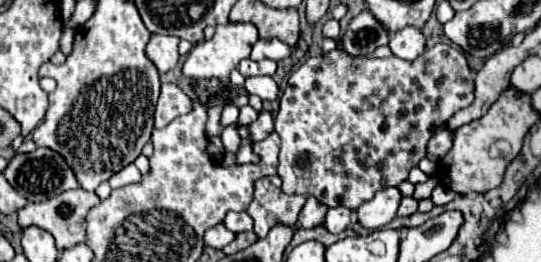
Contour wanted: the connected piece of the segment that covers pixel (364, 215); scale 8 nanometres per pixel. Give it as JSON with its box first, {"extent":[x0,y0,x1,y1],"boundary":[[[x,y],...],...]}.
{"extent":[357,188,401,230],"boundary":[[[385,188],[377,192],[369,202],[365,202],[357,210],[359,224],[369,230],[379,230],[381,226],[389,224],[395,218],[399,202],[401,202],[401,194],[397,188]]]}

